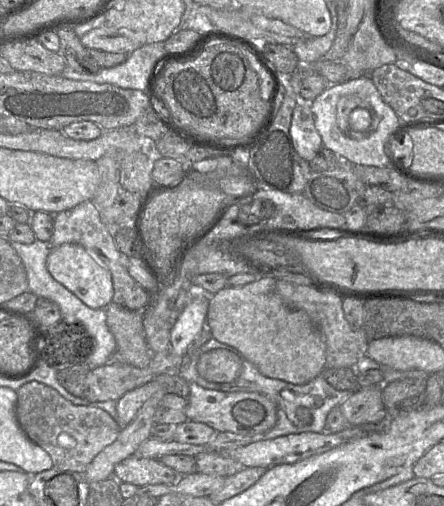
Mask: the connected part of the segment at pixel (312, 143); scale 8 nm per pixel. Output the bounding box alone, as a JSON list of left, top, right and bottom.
[290,99,323,162]

